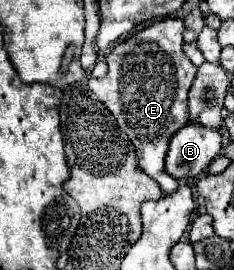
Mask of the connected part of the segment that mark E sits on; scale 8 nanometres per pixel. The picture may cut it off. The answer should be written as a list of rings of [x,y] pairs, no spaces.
[[[180,18],[156,20],[132,38],[114,46],[106,56],[108,74],[102,80],[90,78],[88,88],[114,114],[122,132],[132,140],[140,168],[152,176],[164,194],[178,190],[178,180],[170,178],[162,166],[172,134],[186,126],[188,88],[196,78],[196,68],[182,52],[184,22]]]

